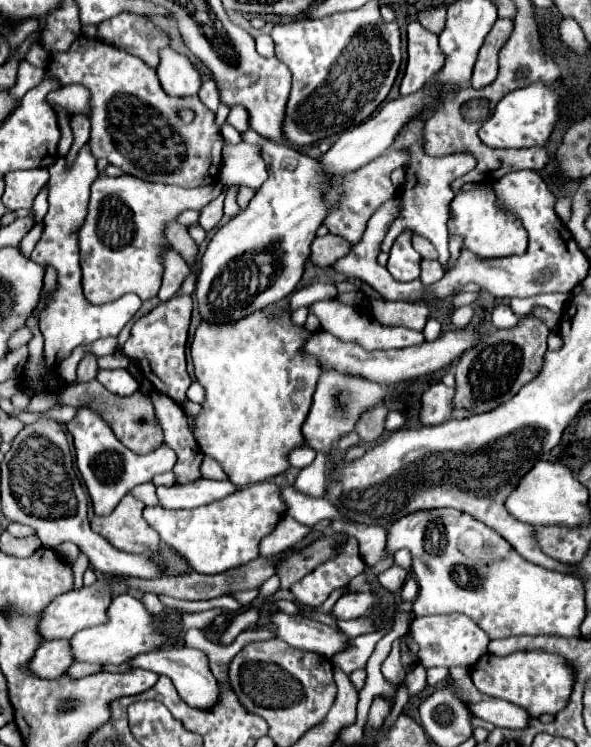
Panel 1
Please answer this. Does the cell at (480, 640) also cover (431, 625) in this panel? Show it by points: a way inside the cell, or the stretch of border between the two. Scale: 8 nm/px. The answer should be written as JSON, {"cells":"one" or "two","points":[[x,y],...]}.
{"cells":"one","points":[[479,643]]}

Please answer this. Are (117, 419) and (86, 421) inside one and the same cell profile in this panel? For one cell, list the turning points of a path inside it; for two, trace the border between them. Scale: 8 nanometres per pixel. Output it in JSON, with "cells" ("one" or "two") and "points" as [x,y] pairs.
{"cells":"two","points":[[78,409],[89,407],[92,411],[98,413],[111,427],[113,434],[127,448],[130,448],[137,454],[150,454],[164,443]]}

